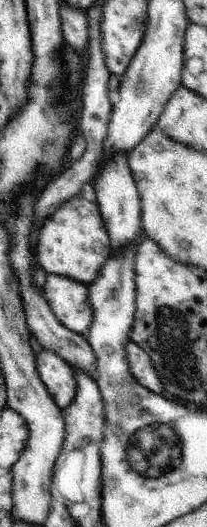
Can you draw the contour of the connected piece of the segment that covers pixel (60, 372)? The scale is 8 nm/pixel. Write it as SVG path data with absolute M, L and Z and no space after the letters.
M50 351L36 354L36 369L50 397L61 409L66 409L76 397L75 370L62 357Z

